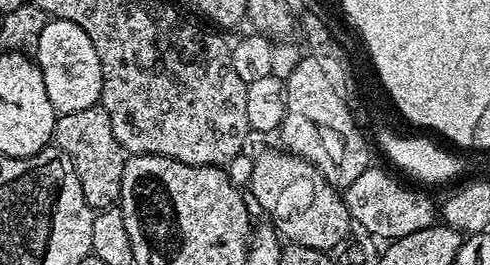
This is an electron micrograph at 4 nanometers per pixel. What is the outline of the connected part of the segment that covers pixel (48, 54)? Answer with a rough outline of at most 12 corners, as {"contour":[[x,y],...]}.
{"contour":[[51,18],[33,57],[56,115],[103,97],[103,69],[77,24]]}

